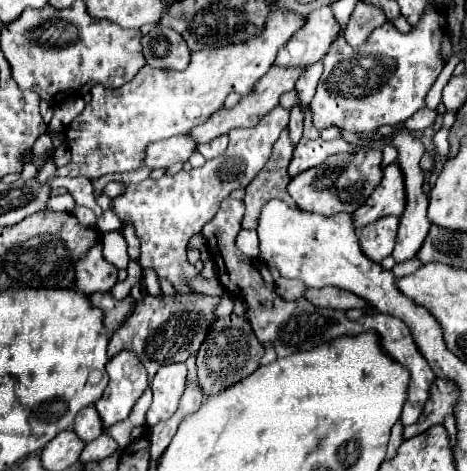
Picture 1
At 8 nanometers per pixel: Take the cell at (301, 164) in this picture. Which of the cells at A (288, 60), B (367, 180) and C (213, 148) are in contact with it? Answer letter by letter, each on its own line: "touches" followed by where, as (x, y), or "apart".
A: apart
B: touches (324, 161)
C: apart

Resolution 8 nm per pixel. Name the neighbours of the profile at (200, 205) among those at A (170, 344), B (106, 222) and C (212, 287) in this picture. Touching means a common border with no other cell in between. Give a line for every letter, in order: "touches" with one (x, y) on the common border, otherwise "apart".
A: touches (186, 293)
B: touches (117, 216)
C: touches (192, 286)

